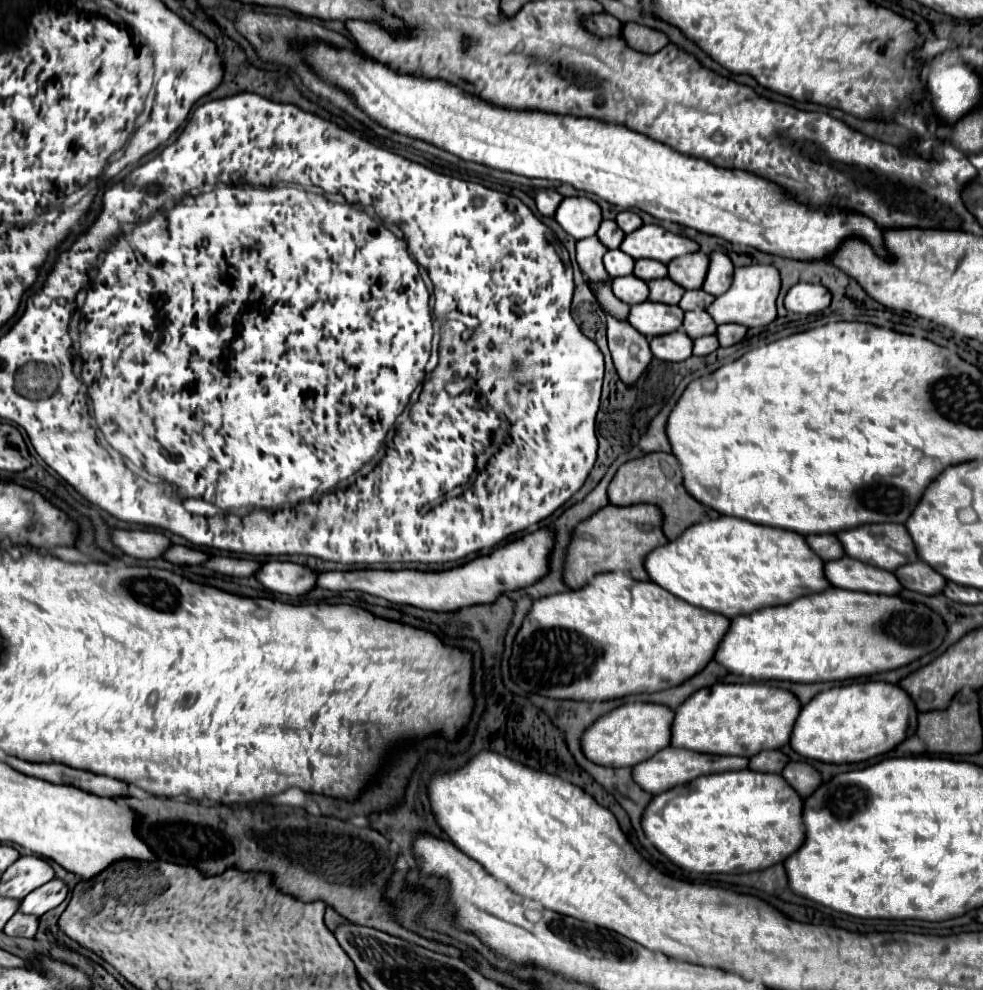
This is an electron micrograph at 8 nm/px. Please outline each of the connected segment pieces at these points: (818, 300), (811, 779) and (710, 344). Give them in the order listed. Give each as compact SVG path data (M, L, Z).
M800 282L788 290L788 294L784 298L784 308L788 312L796 312L796 314L816 314L816 312L828 308L830 300L832 300L832 296L824 286Z
M790 762L782 770L784 780L804 798L804 794L812 794L816 786L820 786L820 774L806 762Z
M716 334L710 336L700 336L694 340L694 356L708 356L710 352L714 352L718 348L718 338Z

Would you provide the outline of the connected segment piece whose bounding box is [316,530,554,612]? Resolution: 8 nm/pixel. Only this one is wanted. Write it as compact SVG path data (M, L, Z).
M536 530L532 534L526 534L520 540L508 542L506 546L494 550L488 556L478 556L464 566L446 570L446 572L416 572L416 570L346 570L346 572L322 572L318 574L316 586L332 592L346 592L346 590L356 590L356 592L366 592L372 596L380 596L392 604L408 604L424 610L436 610L436 612L452 612L458 608L474 606L474 604L488 604L494 602L504 590L516 590L516 586L528 586L528 582L536 582L544 570L548 570L548 554L552 550L554 538L552 532L548 530Z

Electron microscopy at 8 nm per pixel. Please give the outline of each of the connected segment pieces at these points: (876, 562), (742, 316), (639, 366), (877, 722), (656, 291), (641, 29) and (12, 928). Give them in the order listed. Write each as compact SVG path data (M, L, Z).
M864 524L864 526L852 528L852 530L842 530L840 534L836 534L836 538L840 540L846 556L860 560L864 564L870 564L870 566L888 570L888 572L894 572L898 566L904 566L908 562L918 560L916 550L912 546L912 540L908 538L908 532L900 524L884 524L884 526Z
M750 264L734 270L734 282L728 292L718 296L706 312L712 314L716 324L742 324L742 326L766 326L776 318L776 298L780 292L780 276L774 266Z
M606 312L608 348L612 352L614 366L626 384L634 384L652 360L652 352L644 334L628 326L626 320L618 320Z
M864 682L822 690L800 708L790 734L790 748L810 760L846 764L890 752L916 730L916 708L896 684Z
M670 278L652 280L652 282L648 282L648 288L650 288L648 300L662 302L662 304L678 304L680 298L682 298L682 294L686 292L682 286L674 284Z
M634 22L623 26L622 36L631 48L647 54L654 54L668 44L664 34Z
M16 912L16 916L4 926L4 932L8 936L22 936L22 938L34 938L36 930L38 930L38 918L24 916L20 912Z

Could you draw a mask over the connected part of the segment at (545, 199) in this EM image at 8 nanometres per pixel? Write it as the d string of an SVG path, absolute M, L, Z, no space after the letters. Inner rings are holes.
M542 190L536 196L536 206L542 216L554 216L560 202L562 202L562 196L556 190Z

